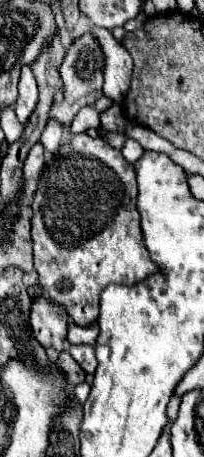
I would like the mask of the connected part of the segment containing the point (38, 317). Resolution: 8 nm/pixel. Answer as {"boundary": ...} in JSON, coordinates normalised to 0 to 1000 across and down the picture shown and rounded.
{"boundary":[[[225,648],[167,652],[147,678],[147,713],[167,740],[216,761],[265,761],[275,770],[314,766],[304,748],[324,740],[324,683],[294,674],[294,665],[235,656]]]}

